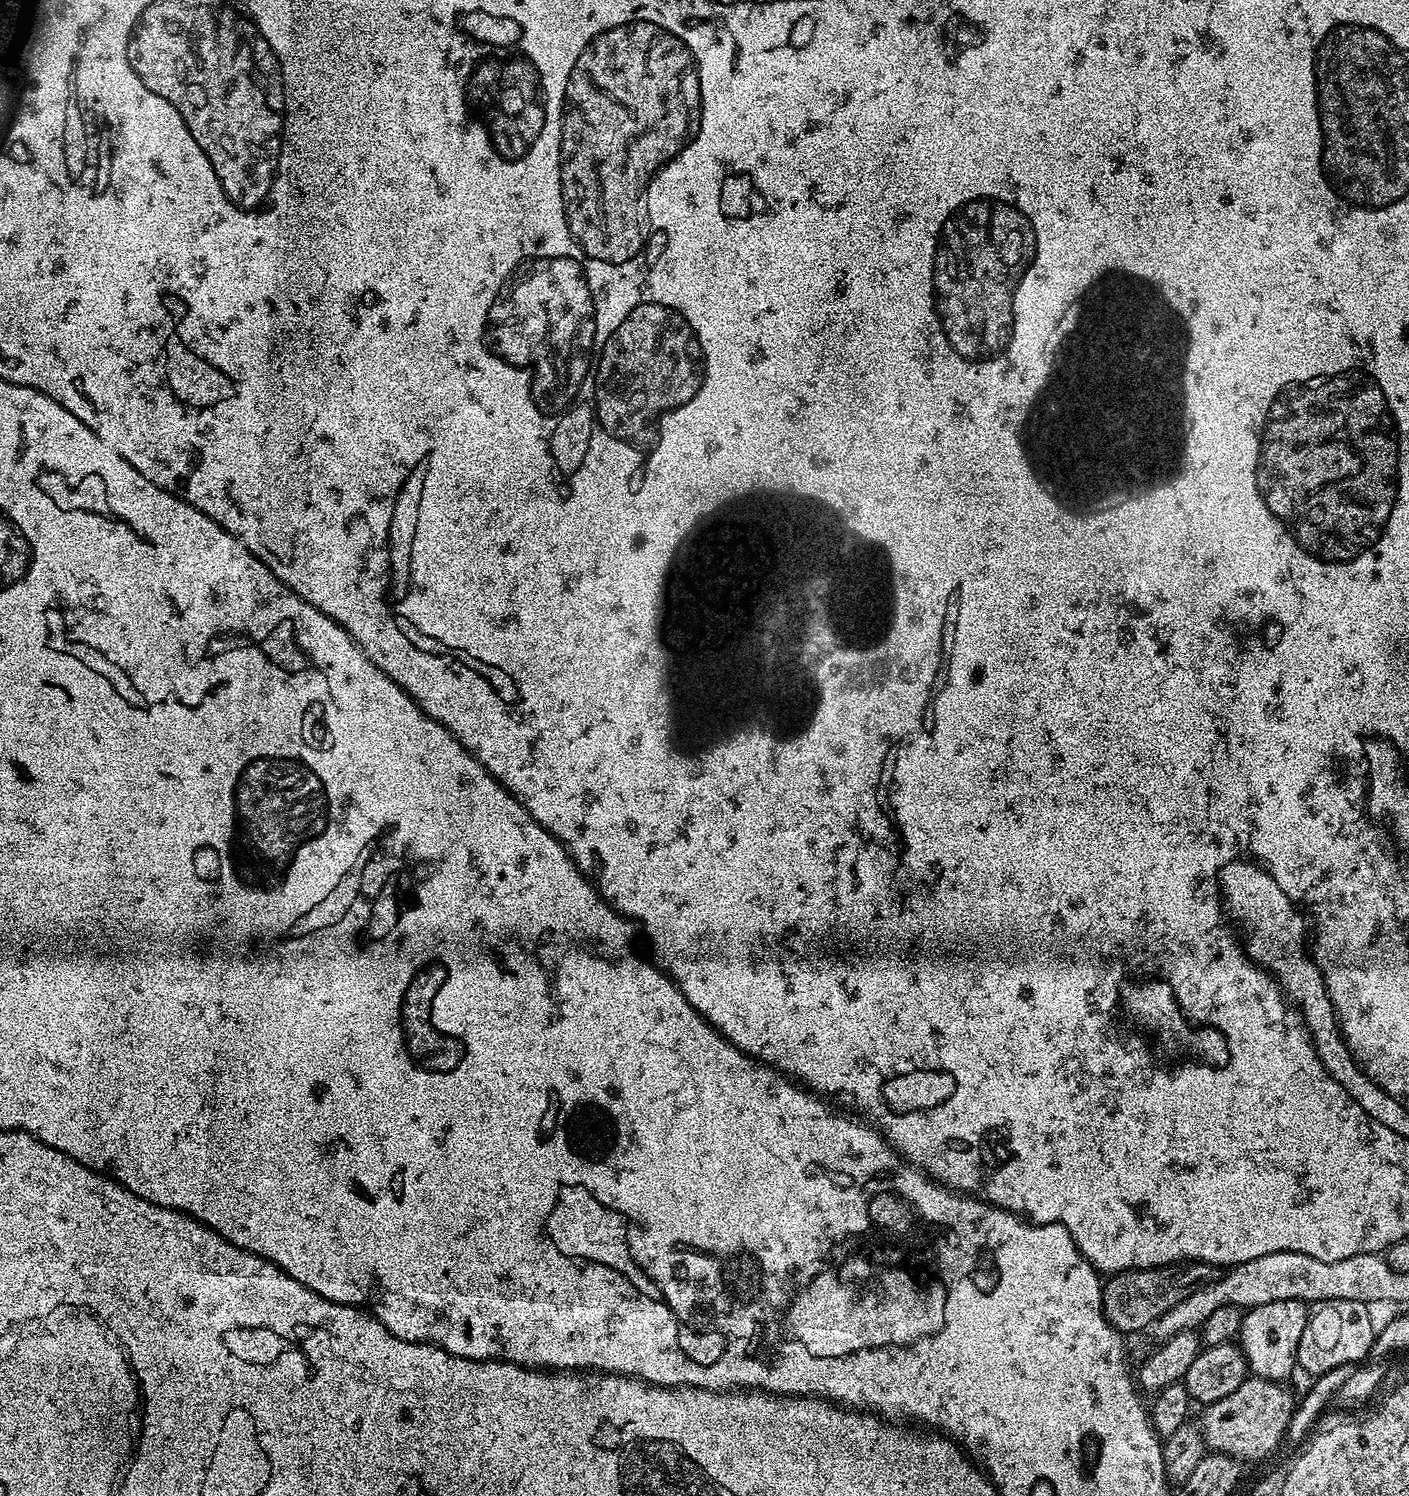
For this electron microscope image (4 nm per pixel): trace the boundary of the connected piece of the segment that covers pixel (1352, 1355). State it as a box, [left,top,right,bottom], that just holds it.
[1296,1300,1377,1378]

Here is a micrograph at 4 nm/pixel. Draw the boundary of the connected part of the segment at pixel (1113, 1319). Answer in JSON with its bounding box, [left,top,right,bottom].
[1102,1262,1218,1334]

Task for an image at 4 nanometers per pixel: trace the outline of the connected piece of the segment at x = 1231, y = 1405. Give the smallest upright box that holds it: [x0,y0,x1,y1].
[1198,1375,1294,1456]

